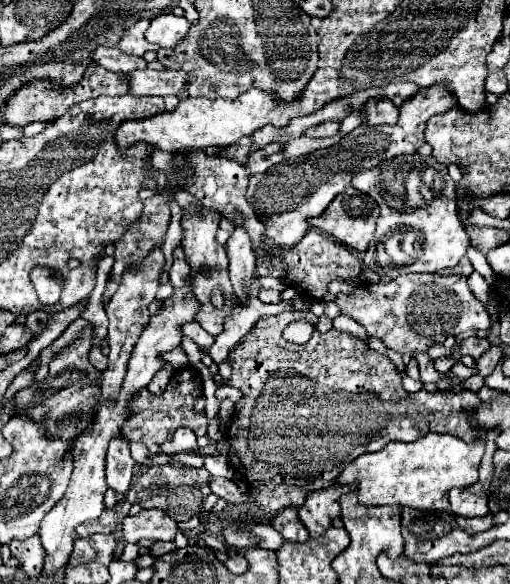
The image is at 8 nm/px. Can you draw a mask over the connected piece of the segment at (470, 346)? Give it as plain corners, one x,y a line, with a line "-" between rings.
468,337
468,339
464,339
460,345
454,345
454,351
460,351
462,355
470,355
470,357
478,359
488,347
490,347
490,341
488,341
486,337
484,337
484,339

